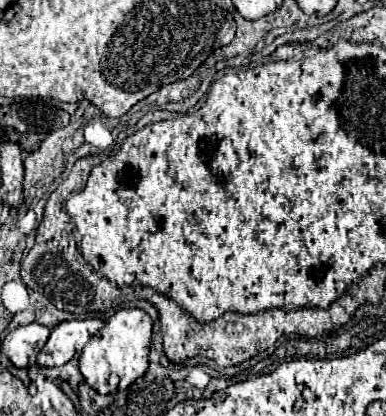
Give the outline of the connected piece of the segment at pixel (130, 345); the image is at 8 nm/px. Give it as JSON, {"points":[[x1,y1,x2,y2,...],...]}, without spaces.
{"points":[[121,309,117,311,91,341,83,347,79,357,79,371,85,381,101,395,127,389,137,377,145,375,149,367,149,349,151,349,151,329,153,321,143,309]]}

